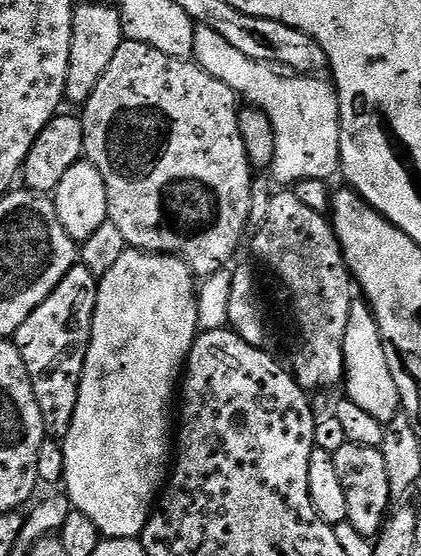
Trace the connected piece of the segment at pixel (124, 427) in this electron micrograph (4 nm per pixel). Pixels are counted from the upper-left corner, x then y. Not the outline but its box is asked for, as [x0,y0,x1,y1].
[62,248,198,539]

